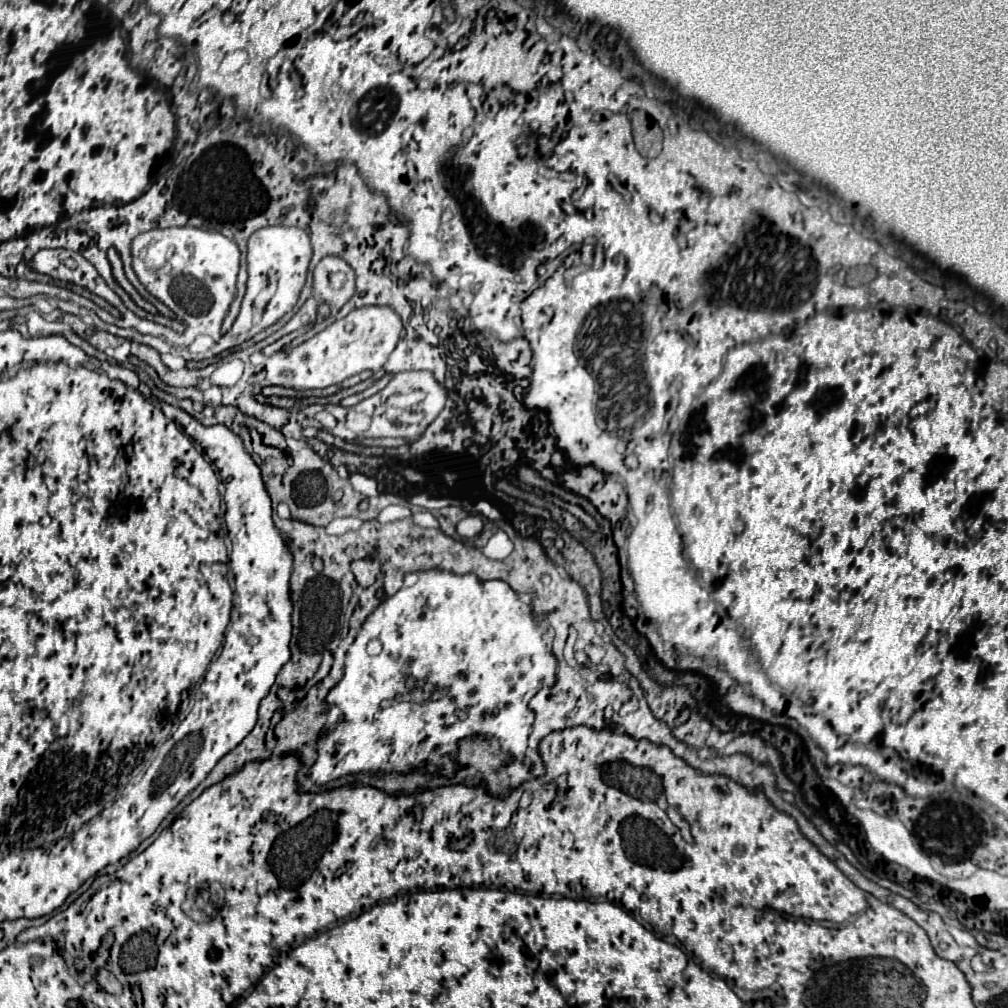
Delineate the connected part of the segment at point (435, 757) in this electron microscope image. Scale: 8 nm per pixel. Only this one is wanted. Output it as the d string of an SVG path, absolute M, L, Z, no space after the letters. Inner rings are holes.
M433 568L419 570L413 586L403 586L393 596L385 596L379 590L377 598L379 606L367 616L353 646L345 654L343 678L325 696L325 702L331 708L339 708L341 720L335 728L317 738L317 760L309 770L309 778L317 786L323 786L331 780L361 772L411 774L427 764L435 766L431 776L453 778L460 766L454 760L451 762L451 756L457 751L459 740L469 736L491 736L501 748L507 748L511 756L517 756L525 768L531 770L532 762L525 750L527 738L533 732L535 716L529 702L541 688L553 688L557 682L557 658L549 652L543 640L543 632L547 630L543 626L545 616L533 612L529 594L517 594L503 580L485 582L471 572L459 576L449 570ZM371 640L381 642L381 652L377 656L369 656L367 652ZM405 672L411 672L419 684L431 682L427 700L393 700L407 692L405 684L401 684Z

